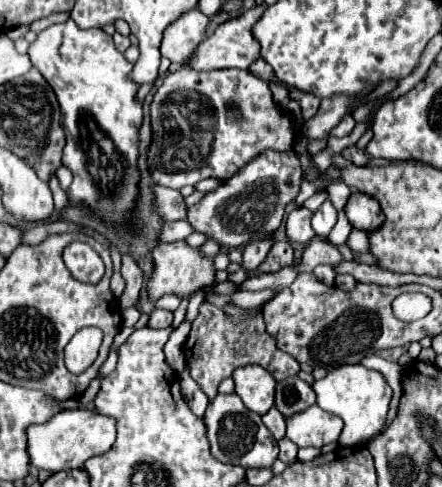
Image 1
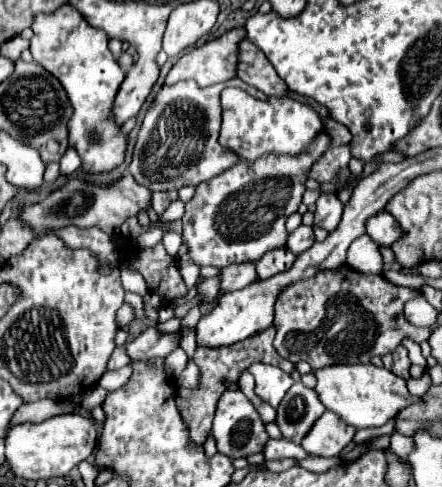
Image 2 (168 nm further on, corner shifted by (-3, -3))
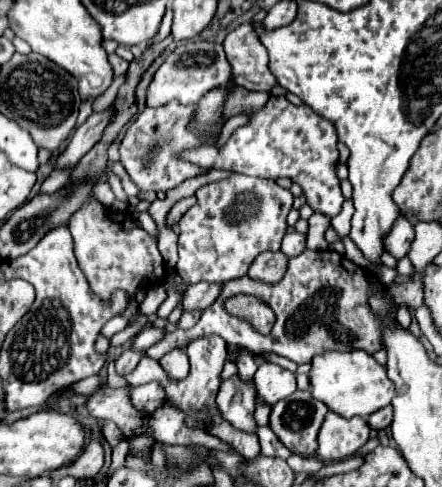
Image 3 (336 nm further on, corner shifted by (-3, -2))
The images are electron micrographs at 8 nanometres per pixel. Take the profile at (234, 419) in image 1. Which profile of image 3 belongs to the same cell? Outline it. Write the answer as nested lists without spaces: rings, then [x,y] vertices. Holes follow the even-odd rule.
[[[232,375],[222,381],[218,391],[218,409],[234,427],[246,433],[256,433],[254,421],[256,407],[256,387],[250,381],[242,381],[238,375]]]

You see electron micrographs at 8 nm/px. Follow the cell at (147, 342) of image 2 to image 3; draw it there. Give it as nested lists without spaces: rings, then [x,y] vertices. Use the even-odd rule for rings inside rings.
[[[124,351],[118,359],[116,359],[116,373],[118,375],[128,375],[136,365],[138,361],[144,357],[144,353],[136,353],[136,351]]]

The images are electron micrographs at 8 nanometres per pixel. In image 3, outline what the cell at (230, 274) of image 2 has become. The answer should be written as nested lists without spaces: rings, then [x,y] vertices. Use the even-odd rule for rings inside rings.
[[[198,283],[194,287],[188,287],[184,291],[182,311],[204,311],[206,307],[210,307],[210,303],[214,303],[214,299],[218,297],[218,291],[220,291],[220,285],[210,287],[208,283]]]

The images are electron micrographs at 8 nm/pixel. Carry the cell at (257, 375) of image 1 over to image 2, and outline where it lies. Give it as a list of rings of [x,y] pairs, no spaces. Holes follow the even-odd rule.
[[[252,364],[248,368],[248,372],[254,376],[256,386],[254,386],[254,394],[270,404],[272,408],[276,408],[280,404],[280,400],[284,398],[284,394],[288,392],[288,388],[294,384],[292,376],[288,376],[286,372],[282,372],[276,366],[268,366],[268,364]]]

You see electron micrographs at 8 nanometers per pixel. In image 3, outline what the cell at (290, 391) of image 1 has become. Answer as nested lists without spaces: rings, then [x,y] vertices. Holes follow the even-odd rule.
[[[294,391],[292,395],[288,395],[286,399],[278,401],[272,405],[272,413],[270,413],[270,429],[274,431],[274,435],[292,451],[298,455],[306,455],[306,457],[314,457],[316,449],[318,449],[318,431],[322,427],[324,415],[328,413],[328,407],[324,403],[320,403],[318,399],[314,399],[310,395],[310,391]]]

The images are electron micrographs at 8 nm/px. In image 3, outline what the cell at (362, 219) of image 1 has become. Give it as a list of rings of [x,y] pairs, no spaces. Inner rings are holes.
[[[400,215],[394,223],[394,227],[390,229],[390,235],[386,237],[386,251],[394,259],[402,259],[408,255],[412,241],[414,241],[414,227],[410,225],[410,221],[406,217]]]

